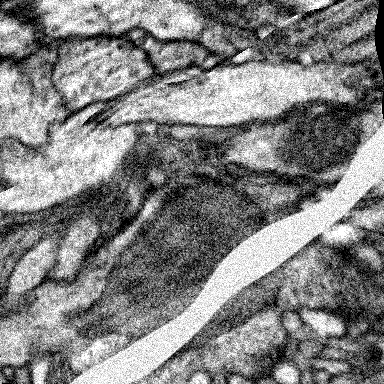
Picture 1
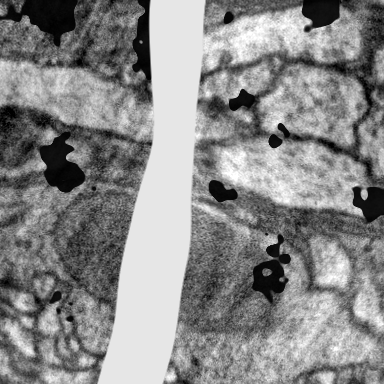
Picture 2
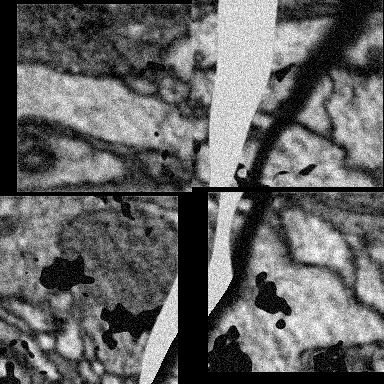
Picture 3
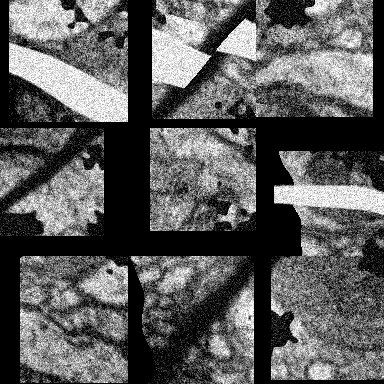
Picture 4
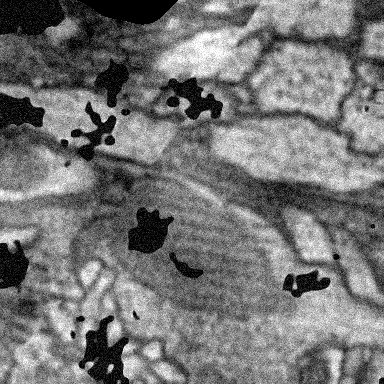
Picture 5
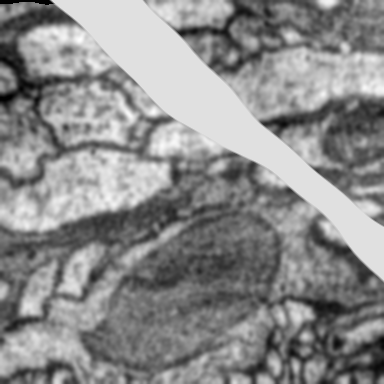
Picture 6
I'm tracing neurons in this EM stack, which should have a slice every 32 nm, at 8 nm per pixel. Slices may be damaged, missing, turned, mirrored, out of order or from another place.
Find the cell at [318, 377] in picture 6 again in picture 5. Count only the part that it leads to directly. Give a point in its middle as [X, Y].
[64, 326]

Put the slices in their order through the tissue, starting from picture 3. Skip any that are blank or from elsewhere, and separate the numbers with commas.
3, 2, 5, 6, 1, 4

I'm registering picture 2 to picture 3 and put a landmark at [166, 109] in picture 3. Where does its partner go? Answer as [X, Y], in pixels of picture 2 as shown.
[123, 92]

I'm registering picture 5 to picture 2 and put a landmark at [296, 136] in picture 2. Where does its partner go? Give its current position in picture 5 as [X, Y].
[285, 113]

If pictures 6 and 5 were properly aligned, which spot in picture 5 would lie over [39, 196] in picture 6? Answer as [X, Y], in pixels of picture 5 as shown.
[348, 162]

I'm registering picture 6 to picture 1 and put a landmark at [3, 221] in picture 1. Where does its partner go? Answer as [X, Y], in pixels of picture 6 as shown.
[9, 242]

